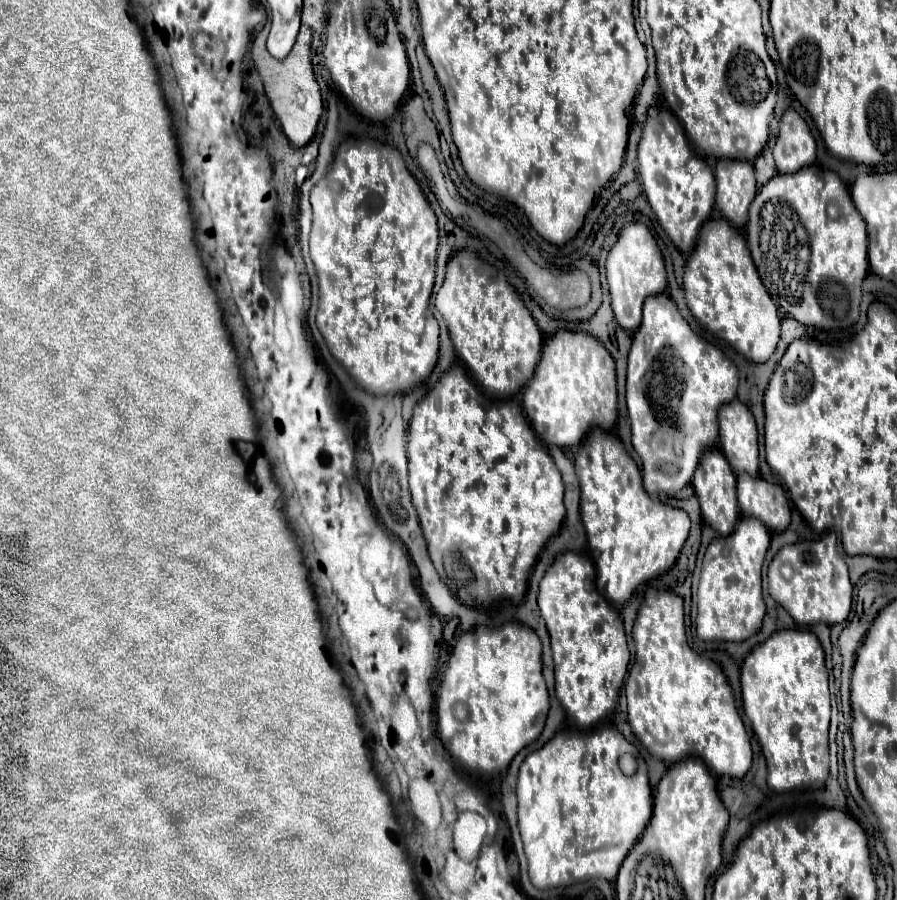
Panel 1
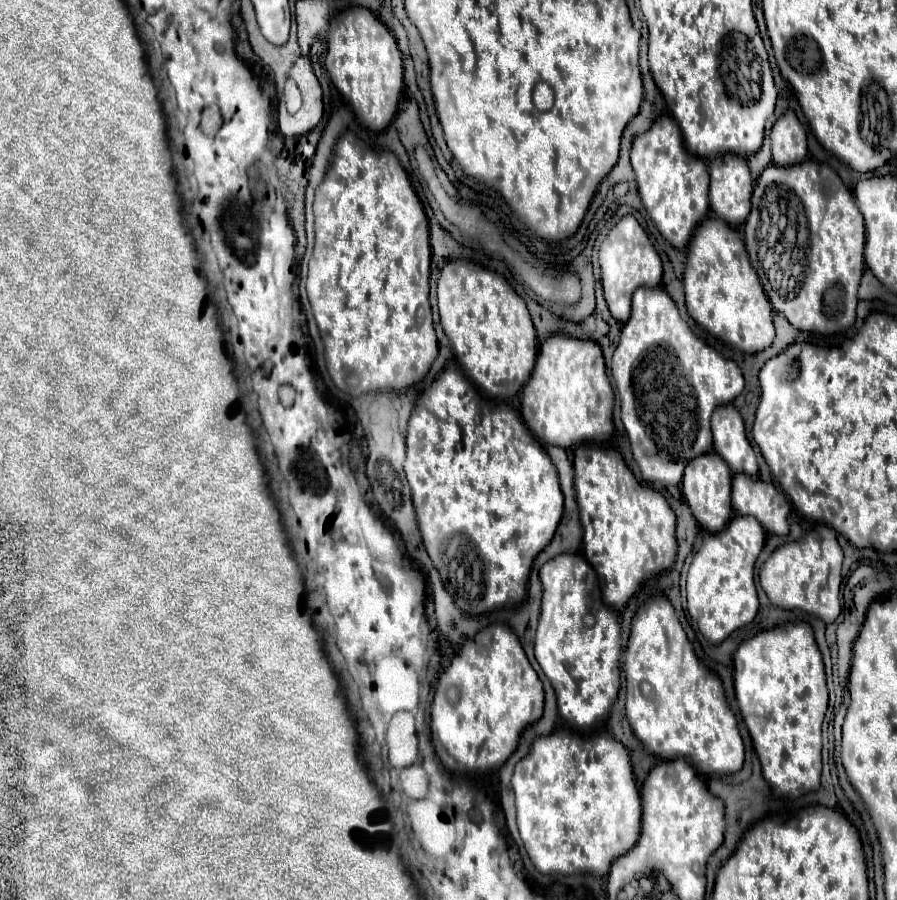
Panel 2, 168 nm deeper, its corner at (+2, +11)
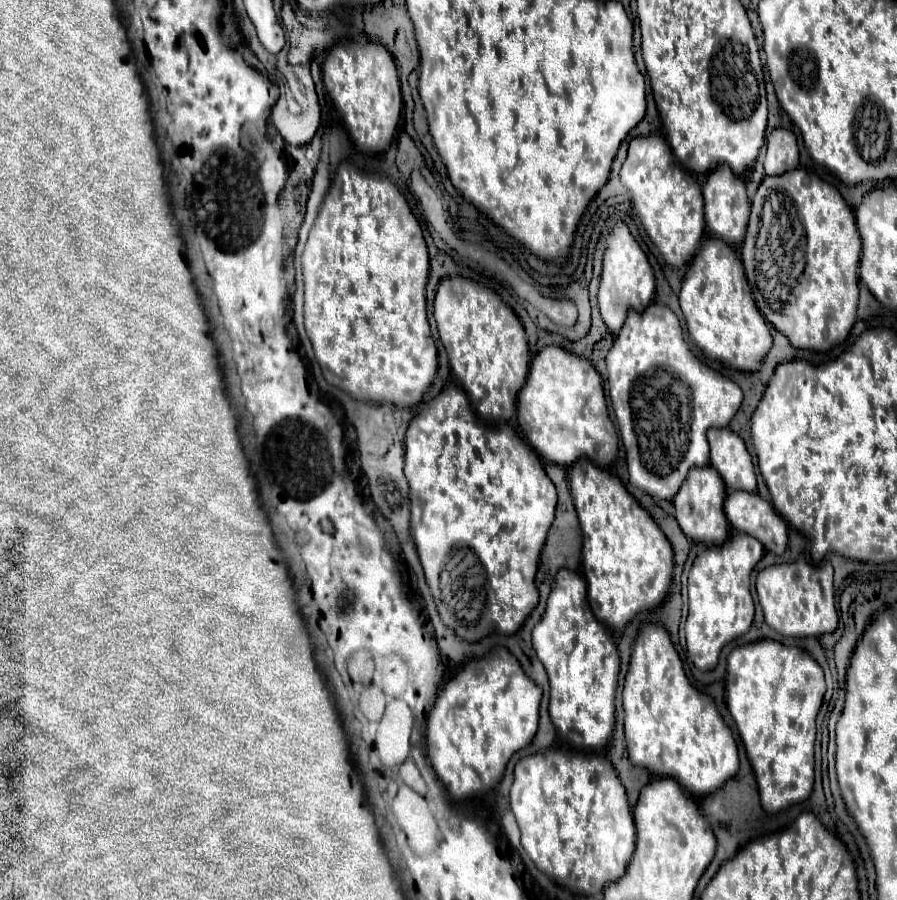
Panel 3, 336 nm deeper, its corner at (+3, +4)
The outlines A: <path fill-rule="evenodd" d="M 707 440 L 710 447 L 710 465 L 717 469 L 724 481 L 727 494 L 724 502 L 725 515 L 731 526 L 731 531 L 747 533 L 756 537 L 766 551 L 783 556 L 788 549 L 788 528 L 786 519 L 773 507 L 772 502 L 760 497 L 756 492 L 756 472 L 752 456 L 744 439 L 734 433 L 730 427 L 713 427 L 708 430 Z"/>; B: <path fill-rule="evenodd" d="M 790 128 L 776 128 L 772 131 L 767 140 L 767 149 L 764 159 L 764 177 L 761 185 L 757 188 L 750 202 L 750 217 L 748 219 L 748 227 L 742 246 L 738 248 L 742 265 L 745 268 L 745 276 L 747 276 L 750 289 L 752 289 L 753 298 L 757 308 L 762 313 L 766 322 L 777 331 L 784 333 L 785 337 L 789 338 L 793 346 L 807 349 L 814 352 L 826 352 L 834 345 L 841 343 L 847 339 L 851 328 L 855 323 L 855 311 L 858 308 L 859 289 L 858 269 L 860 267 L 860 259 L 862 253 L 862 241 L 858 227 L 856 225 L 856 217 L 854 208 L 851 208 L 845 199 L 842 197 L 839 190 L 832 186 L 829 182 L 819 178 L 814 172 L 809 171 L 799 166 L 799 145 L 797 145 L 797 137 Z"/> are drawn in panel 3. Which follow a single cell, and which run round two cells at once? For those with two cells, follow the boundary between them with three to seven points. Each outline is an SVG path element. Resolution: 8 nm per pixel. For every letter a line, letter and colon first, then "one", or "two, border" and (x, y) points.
A: two, border (727, 491), (730, 489), (744, 489), (755, 492)
B: two, border (798, 166), (778, 175), (766, 176)

